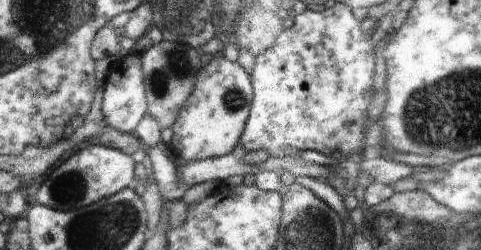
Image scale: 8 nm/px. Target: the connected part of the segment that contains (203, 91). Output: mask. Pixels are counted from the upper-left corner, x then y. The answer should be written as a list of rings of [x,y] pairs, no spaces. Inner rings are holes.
[[[223,54],[206,59],[204,66],[198,69],[190,96],[180,107],[177,119],[173,122],[173,136],[167,145],[169,153],[184,161],[230,154],[248,120],[252,97],[250,76],[238,61],[229,61]]]

